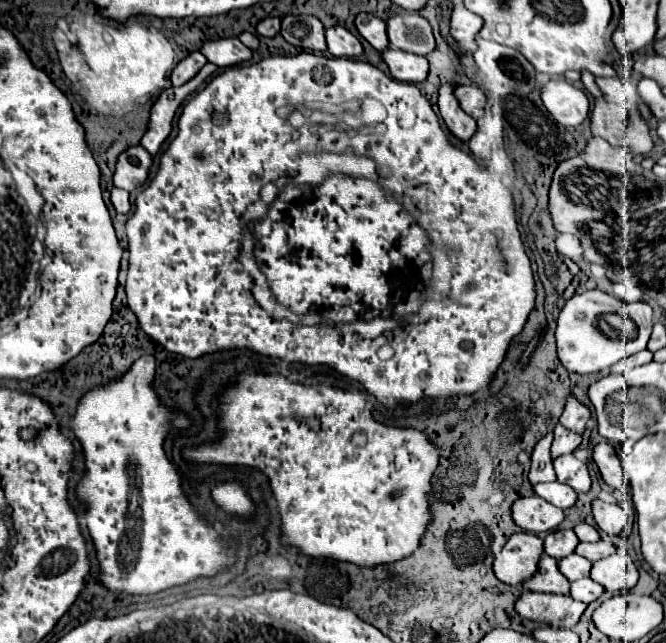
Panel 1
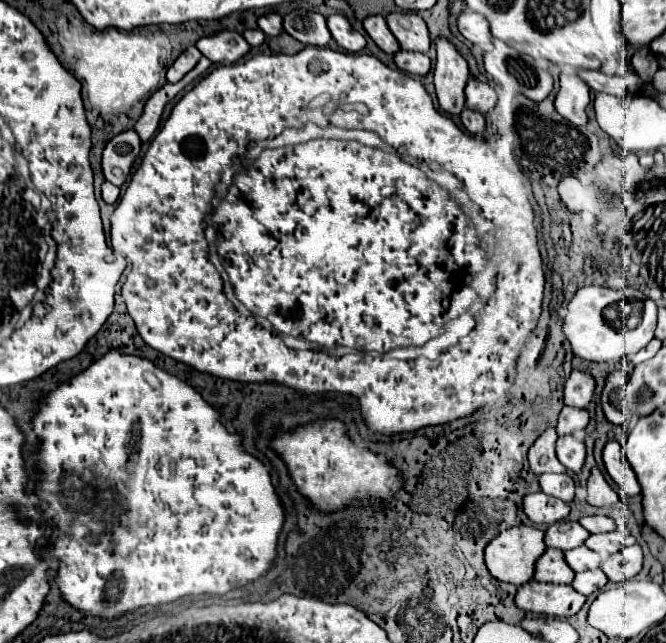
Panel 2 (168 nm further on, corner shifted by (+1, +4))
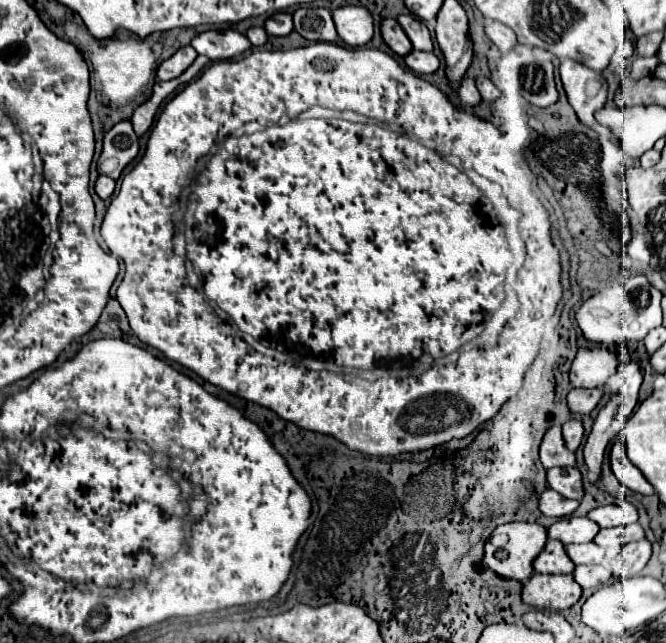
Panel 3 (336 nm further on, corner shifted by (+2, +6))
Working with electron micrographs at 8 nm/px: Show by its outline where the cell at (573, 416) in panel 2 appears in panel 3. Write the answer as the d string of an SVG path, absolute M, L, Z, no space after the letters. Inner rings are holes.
M571 388L567 402L569 402L569 410L573 410L573 414L589 414L601 400L603 392L601 388Z

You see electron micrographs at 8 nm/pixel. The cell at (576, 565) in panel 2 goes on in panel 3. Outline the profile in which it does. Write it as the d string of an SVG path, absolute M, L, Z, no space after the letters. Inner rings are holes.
M587 542L587 544L567 544L565 546L569 558L575 564L599 564L605 556L605 550L601 546L597 546L595 542Z

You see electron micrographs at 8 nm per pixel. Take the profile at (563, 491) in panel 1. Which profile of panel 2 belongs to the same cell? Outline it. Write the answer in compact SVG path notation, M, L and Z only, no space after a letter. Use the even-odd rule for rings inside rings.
M542 474L540 490L546 492L548 496L564 500L564 502L574 500L574 480L568 474Z

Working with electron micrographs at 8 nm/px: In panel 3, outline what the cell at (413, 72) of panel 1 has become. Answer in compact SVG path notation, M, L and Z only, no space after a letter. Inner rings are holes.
M409 52L405 56L405 64L417 74L433 74L439 68L439 58L433 52Z

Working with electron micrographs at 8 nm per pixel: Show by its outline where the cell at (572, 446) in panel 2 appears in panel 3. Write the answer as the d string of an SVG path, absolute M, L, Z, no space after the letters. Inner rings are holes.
M571 418L563 424L563 438L567 442L569 450L577 450L583 438L583 424L579 418Z

